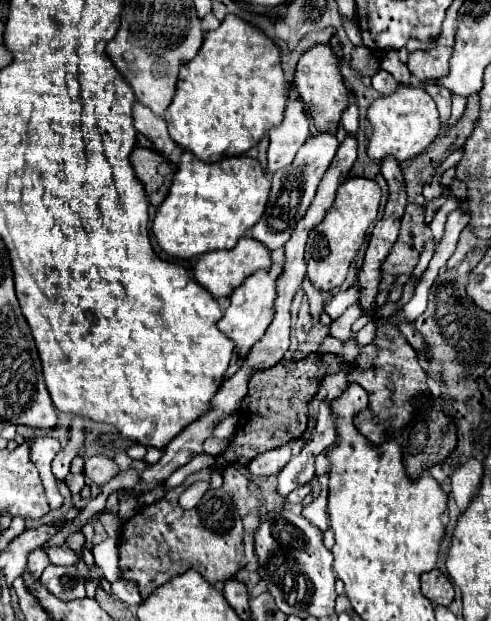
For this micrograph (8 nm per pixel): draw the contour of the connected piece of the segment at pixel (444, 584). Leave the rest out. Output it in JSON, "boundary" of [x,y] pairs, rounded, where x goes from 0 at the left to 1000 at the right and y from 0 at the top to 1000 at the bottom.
{"boundary":[[[894,916],[857,926],[857,952],[882,974],[919,974],[923,968],[923,942]]]}

